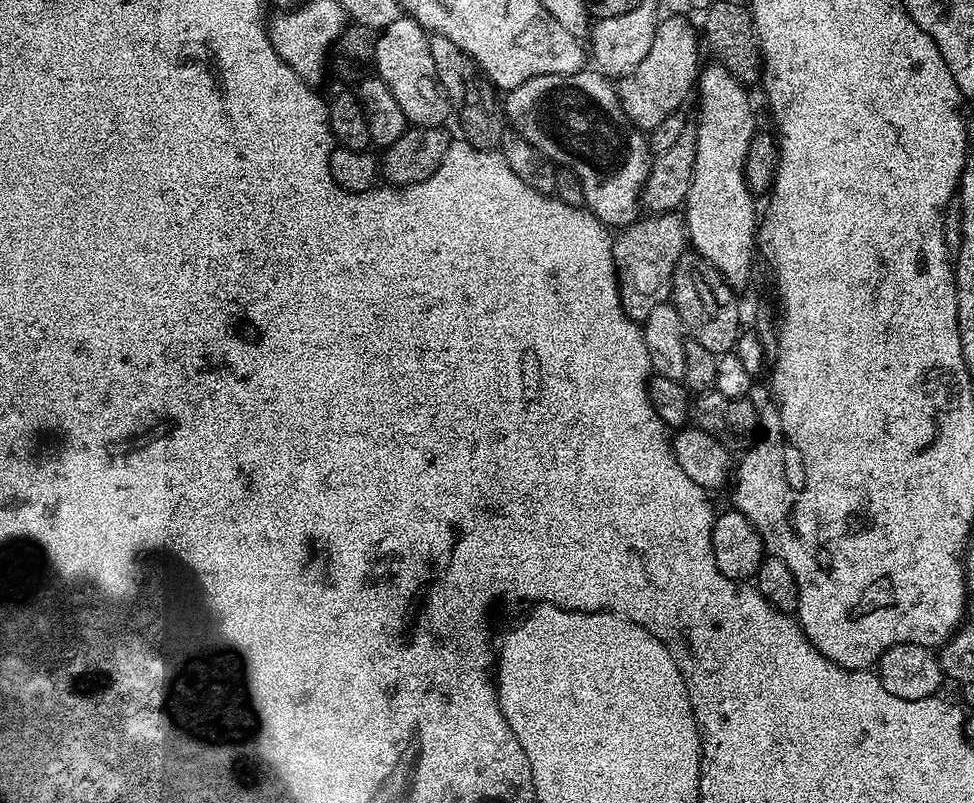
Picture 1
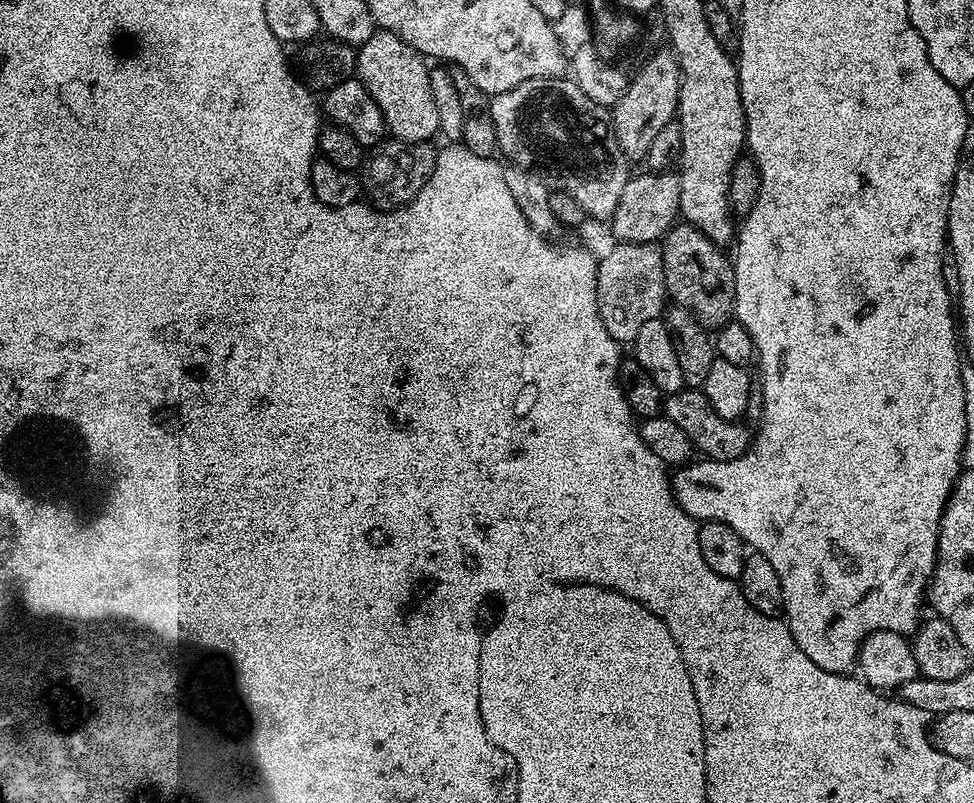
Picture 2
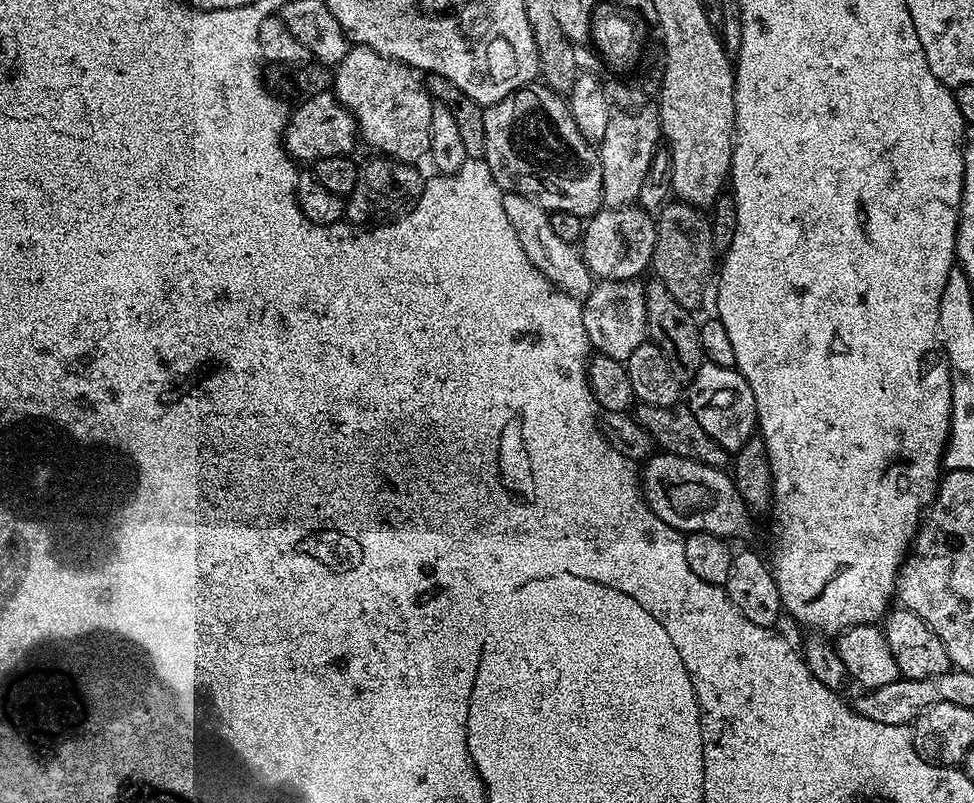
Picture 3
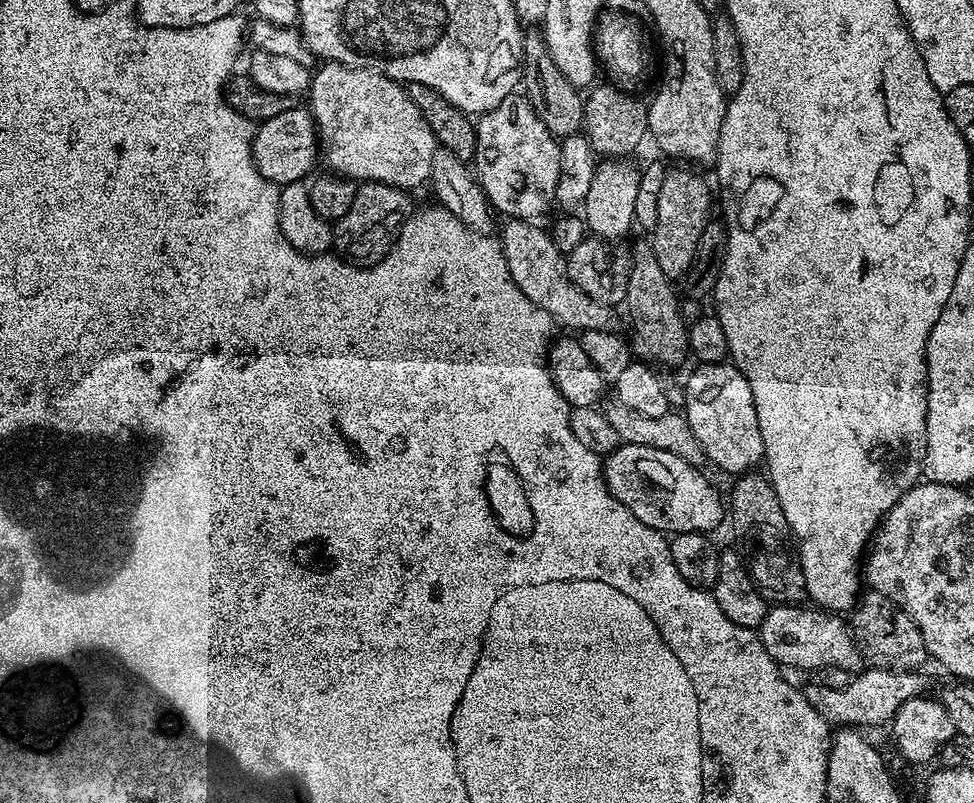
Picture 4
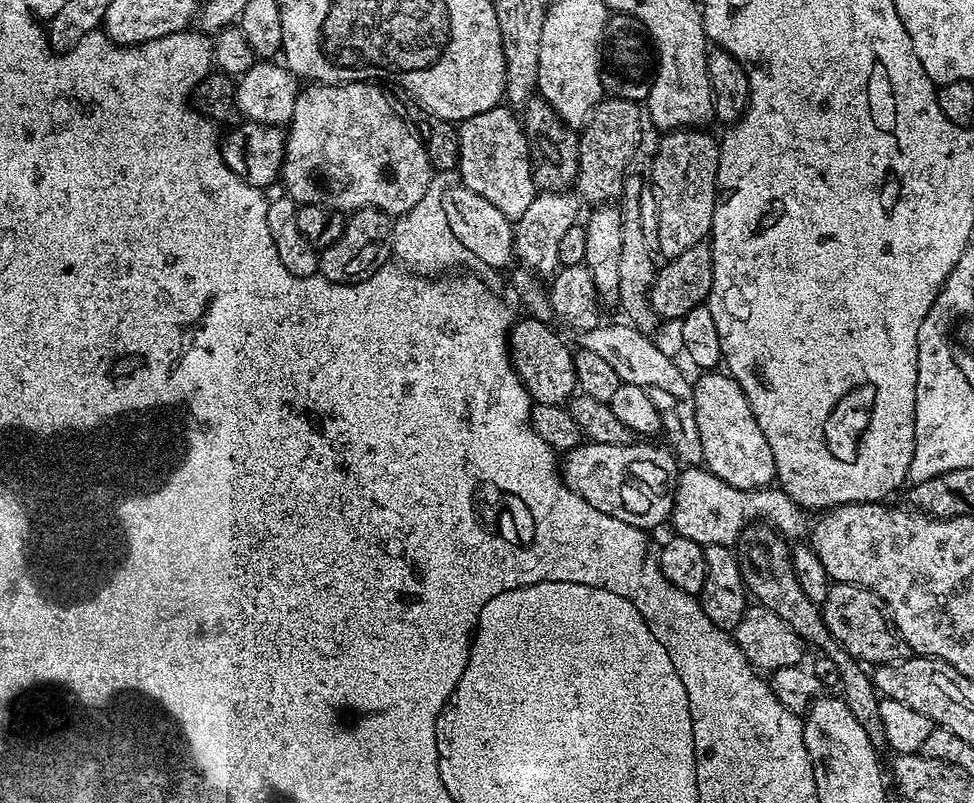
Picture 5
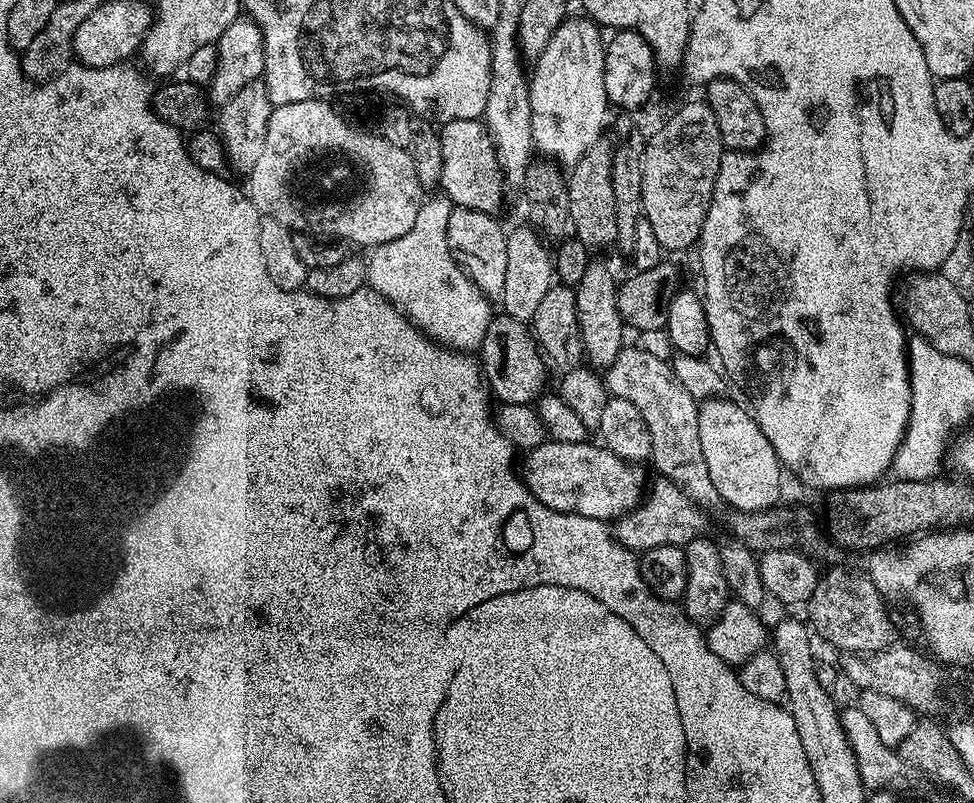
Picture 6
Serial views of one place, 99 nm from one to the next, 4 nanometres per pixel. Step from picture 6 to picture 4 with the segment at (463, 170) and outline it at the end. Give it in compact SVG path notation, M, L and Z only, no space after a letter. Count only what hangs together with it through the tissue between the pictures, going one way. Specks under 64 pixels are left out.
M520 94L507 96L498 106L483 113L475 121L476 126L476 159L474 175L480 189L488 197L489 205L497 213L505 212L504 216L513 220L535 221L547 210L553 207L556 198L556 184L560 173L561 141L553 136L551 130L538 118L532 108L532 103Z

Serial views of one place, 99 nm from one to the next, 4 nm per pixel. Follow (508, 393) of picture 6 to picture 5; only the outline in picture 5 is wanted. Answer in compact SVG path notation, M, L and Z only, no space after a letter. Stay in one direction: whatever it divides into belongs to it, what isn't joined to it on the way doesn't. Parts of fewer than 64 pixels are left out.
M526 318L517 319L508 333L508 350L512 366L520 375L525 390L538 404L563 405L577 391L574 352L564 345L564 340L545 321Z

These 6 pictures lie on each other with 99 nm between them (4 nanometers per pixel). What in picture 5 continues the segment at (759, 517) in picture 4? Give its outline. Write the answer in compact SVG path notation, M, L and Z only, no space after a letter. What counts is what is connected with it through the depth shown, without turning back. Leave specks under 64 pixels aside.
M752 524L745 528L738 541L738 559L744 587L761 607L773 610L778 618L782 618L798 634L805 645L811 649L812 647L816 648L826 656L827 660L836 668L834 670L841 699L844 699L851 714L861 723L862 730L866 731L866 738L869 739L874 750L878 754L887 753L890 746L886 738L886 730L883 729L880 698L872 684L871 675L865 670L861 661L853 658L829 634L821 607L805 594L801 583L797 580L796 571L793 570L792 550L791 547L788 548L787 544L789 543L768 525Z

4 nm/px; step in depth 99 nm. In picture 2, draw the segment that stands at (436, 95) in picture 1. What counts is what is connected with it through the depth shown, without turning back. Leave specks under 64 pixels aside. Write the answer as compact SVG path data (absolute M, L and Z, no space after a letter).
M383 30L373 31L372 37L359 45L356 54L356 76L364 83L366 90L382 110L386 126L390 131L399 133L406 144L422 144L424 140L432 140L440 131L438 106L434 104L434 94L430 90L430 68L424 64L427 64L425 57L414 51L402 37Z

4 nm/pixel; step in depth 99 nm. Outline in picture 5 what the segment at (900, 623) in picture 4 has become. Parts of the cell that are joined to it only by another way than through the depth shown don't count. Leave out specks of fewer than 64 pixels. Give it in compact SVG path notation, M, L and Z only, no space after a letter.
M833 583L822 605L823 619L829 634L856 660L865 665L899 664L909 655L910 649L892 622L887 608L878 597L861 584Z

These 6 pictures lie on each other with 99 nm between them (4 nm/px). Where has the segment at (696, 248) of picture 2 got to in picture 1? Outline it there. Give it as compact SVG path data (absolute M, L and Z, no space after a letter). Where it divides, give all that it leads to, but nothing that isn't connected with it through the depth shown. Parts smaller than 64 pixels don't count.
M685 250L680 255L678 266L672 279L671 303L676 305L682 318L687 335L706 346L717 358L735 349L742 325L740 325L740 304L736 301L737 293L724 281L724 275L706 258L694 250Z

